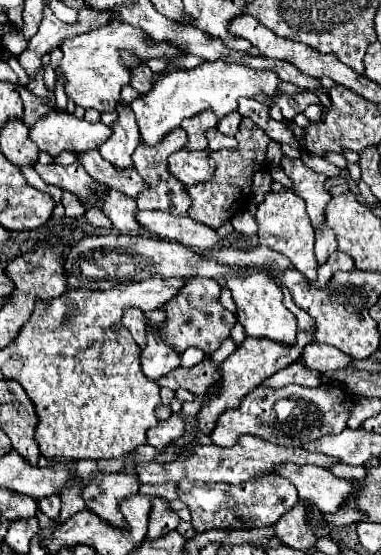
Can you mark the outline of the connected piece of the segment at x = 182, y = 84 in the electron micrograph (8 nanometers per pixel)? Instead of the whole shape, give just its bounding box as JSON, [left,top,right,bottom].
[130,60,282,146]

